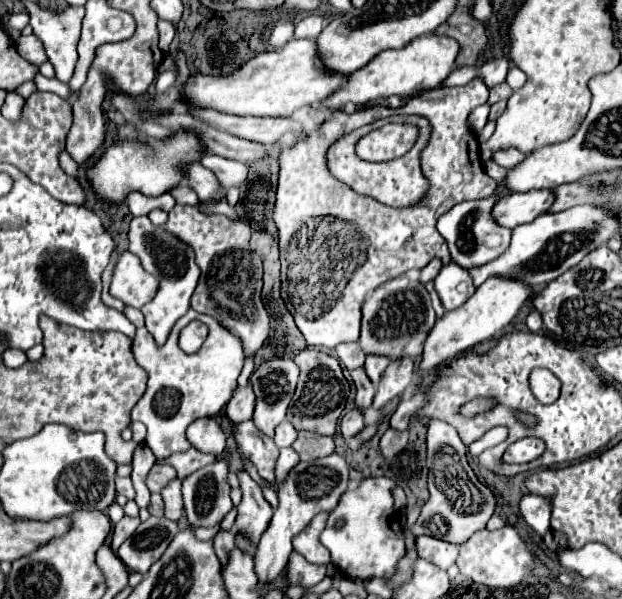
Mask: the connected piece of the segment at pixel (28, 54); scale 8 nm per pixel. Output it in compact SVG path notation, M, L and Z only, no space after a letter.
M32 35L30 39L18 39L18 41L16 41L16 51L18 51L24 59L28 59L28 61L32 61L32 63L42 65L42 63L46 61L44 47L42 47L42 43L40 43L34 35Z

